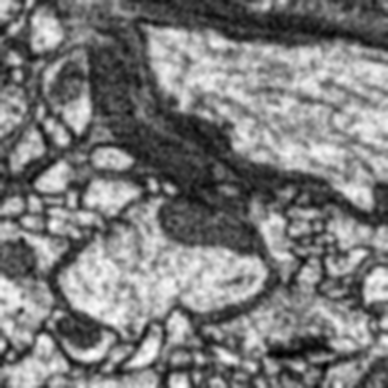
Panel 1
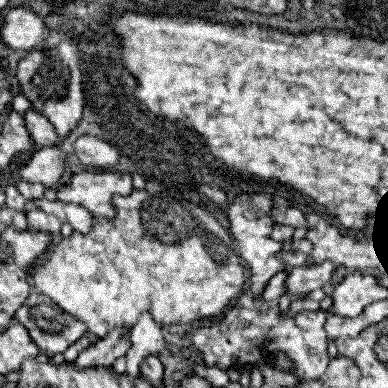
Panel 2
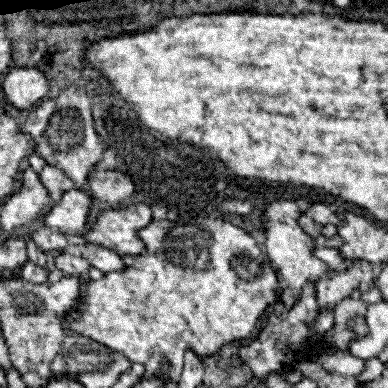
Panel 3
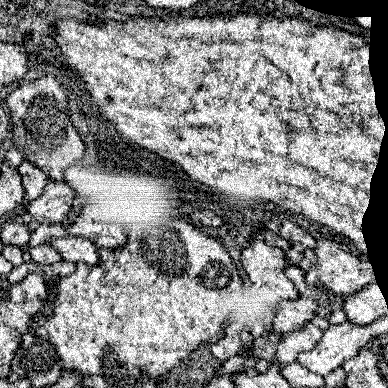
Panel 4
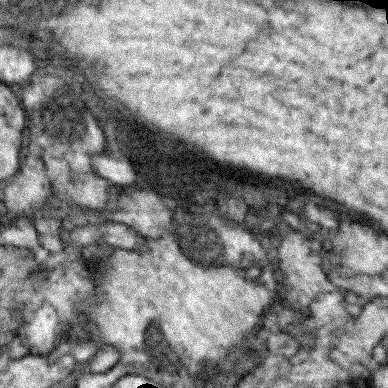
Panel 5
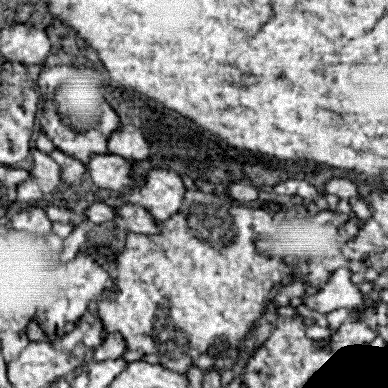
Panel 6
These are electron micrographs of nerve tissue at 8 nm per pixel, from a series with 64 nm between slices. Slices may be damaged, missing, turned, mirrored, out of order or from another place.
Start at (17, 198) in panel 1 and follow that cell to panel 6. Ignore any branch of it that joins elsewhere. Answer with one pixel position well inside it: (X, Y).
(35, 220)

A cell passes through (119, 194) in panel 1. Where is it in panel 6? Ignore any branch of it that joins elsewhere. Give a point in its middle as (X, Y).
(162, 194)

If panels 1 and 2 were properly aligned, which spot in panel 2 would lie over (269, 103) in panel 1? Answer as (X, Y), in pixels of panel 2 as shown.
(254, 103)

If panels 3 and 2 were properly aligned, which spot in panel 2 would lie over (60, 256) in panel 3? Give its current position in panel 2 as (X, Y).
(38, 214)

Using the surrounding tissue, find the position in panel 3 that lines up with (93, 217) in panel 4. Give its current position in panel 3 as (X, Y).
(118, 227)

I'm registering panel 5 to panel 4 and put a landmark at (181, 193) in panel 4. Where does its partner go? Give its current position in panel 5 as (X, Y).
(203, 174)

